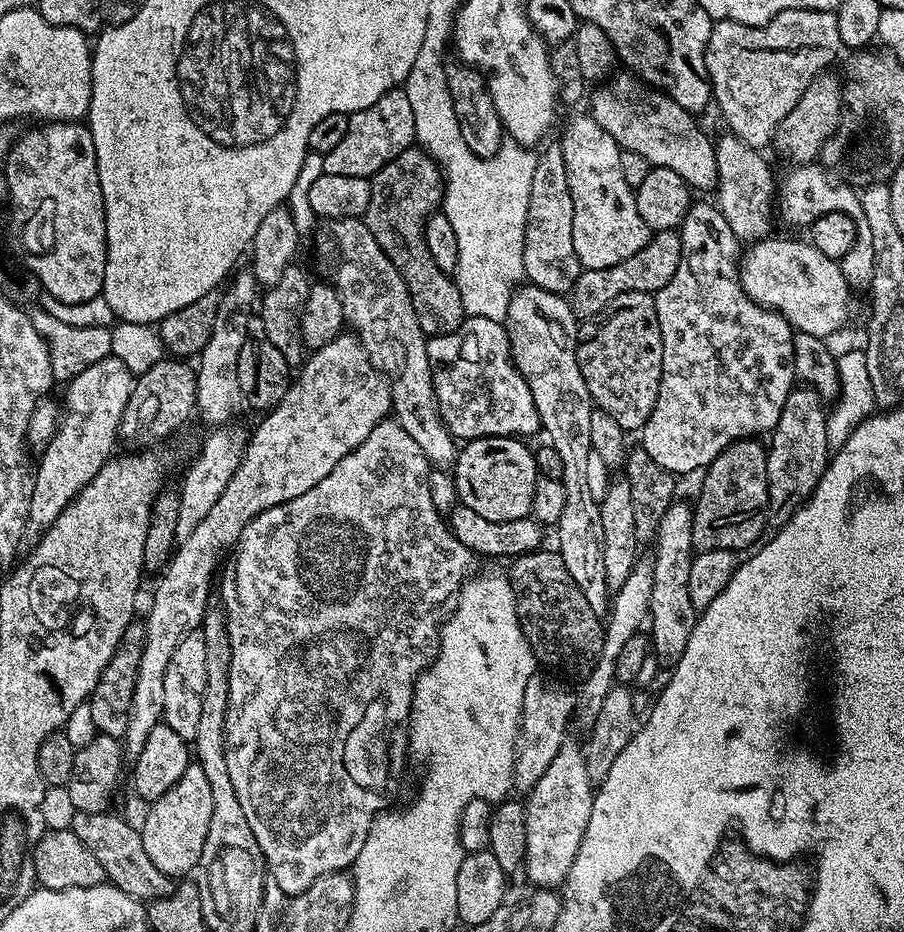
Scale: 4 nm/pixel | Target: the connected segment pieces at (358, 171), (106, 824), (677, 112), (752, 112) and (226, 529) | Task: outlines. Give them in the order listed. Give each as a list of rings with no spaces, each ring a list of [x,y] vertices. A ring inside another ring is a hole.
[[[403,87],[391,88],[377,101],[349,115],[346,132],[338,146],[323,153],[324,171],[370,178],[392,157],[411,147],[415,139],[414,110],[410,110],[410,98],[406,98]]]
[[[111,811],[107,812],[77,812],[72,820],[71,829],[98,858],[105,877],[111,883],[117,884],[123,892],[135,896],[137,900],[150,902],[160,896],[172,892],[174,887],[173,877],[162,874],[154,862],[150,862],[146,854],[146,846],[142,846],[140,829],[134,823],[127,824],[120,816],[112,816]]]
[[[617,71],[604,82],[609,84],[602,85],[592,96],[590,114],[598,126],[602,126],[602,130],[606,130],[606,134],[610,134],[621,149],[642,154],[657,168],[672,168],[674,174],[682,174],[693,189],[715,189],[720,175],[713,137],[700,130],[696,125],[696,116],[678,106],[667,91],[645,84],[631,71],[623,71]]]
[[[805,8],[782,10],[782,14],[778,14],[770,22],[754,26],[734,20],[715,21],[704,49],[704,61],[708,79],[712,81],[712,95],[720,107],[723,123],[728,123],[727,131],[754,149],[764,150],[767,144],[769,147],[786,114],[790,114],[790,110],[798,106],[798,98],[802,98],[813,83],[812,75],[822,71],[839,52],[842,52],[842,45],[835,11]]]
[[[341,334],[326,342],[326,346],[315,349],[303,361],[304,369],[295,373],[289,383],[288,393],[271,409],[272,412],[256,428],[256,433],[244,446],[244,457],[240,459],[238,470],[234,470],[234,478],[226,482],[226,490],[222,490],[222,498],[210,506],[210,514],[190,530],[190,534],[179,541],[172,559],[163,569],[164,577],[152,596],[152,609],[148,612],[148,632],[143,633],[144,649],[138,666],[138,678],[132,687],[132,703],[126,713],[128,725],[122,737],[122,747],[129,757],[135,758],[142,754],[142,746],[146,746],[146,738],[150,730],[164,719],[166,706],[166,672],[174,654],[181,651],[184,639],[192,631],[199,629],[204,623],[204,614],[210,607],[208,591],[212,588],[212,575],[216,572],[216,563],[224,556],[224,551],[235,549],[240,543],[240,535],[244,528],[258,514],[270,510],[274,506],[286,503],[298,494],[306,494],[312,490],[346,458],[366,438],[370,438],[370,430],[378,426],[381,420],[389,415],[392,407],[392,390],[389,381],[372,364],[371,356],[360,345],[360,341],[352,334]]]

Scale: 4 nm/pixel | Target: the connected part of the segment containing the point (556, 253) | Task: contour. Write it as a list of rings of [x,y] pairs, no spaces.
[[[559,143],[547,144],[534,166],[534,182],[530,182],[523,275],[548,292],[568,294],[582,271],[578,254],[574,254],[574,202]]]

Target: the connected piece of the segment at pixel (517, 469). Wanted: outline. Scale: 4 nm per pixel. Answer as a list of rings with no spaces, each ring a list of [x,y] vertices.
[[[483,436],[477,440],[469,440],[456,453],[456,492],[460,495],[459,503],[463,507],[474,510],[474,514],[482,514],[482,518],[490,518],[490,522],[510,522],[519,516],[527,516],[532,511],[534,502],[534,486],[538,475],[536,453],[527,448],[523,439],[515,436]]]

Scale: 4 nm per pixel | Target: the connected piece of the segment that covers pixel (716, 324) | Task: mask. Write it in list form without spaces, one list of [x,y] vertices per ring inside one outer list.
[[[709,202],[709,204],[693,203],[692,207],[688,209],[688,213],[684,215],[684,222],[680,225],[678,231],[682,242],[680,265],[678,270],[674,270],[674,278],[670,278],[670,282],[666,282],[666,286],[662,286],[654,293],[656,309],[658,310],[658,326],[664,347],[662,378],[660,379],[658,402],[654,402],[654,410],[639,433],[639,436],[641,435],[639,443],[650,454],[650,458],[654,462],[675,473],[677,477],[683,478],[687,472],[698,471],[697,473],[699,473],[701,470],[707,469],[708,465],[714,462],[714,458],[718,458],[718,454],[722,450],[726,450],[726,446],[732,444],[733,441],[760,434],[756,432],[771,433],[782,414],[782,406],[786,406],[786,398],[792,392],[797,374],[794,370],[794,342],[792,341],[794,329],[780,311],[757,304],[744,292],[744,286],[740,283],[742,269],[742,248],[740,252],[740,247],[742,247],[742,241],[734,234],[734,230],[728,224],[723,213],[720,212],[719,207],[712,202]]]

